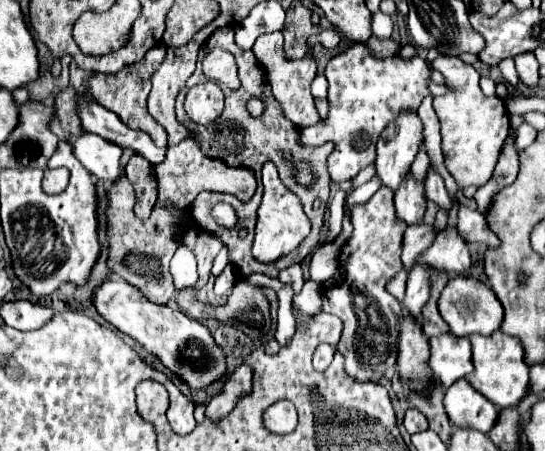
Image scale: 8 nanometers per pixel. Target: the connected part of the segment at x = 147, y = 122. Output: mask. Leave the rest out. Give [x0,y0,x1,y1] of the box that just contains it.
[89,45,165,143]

